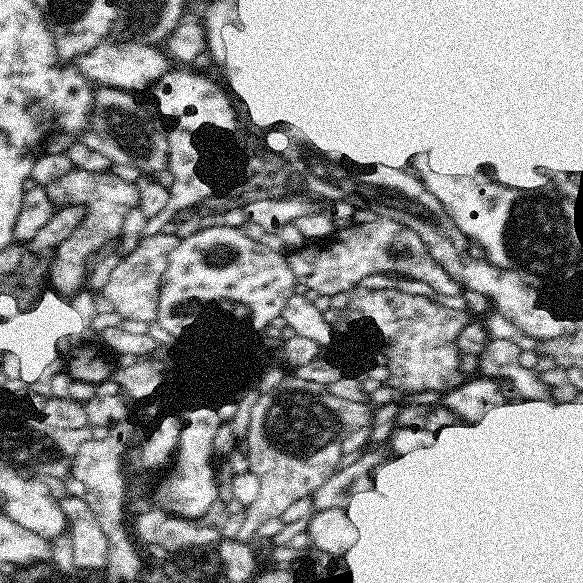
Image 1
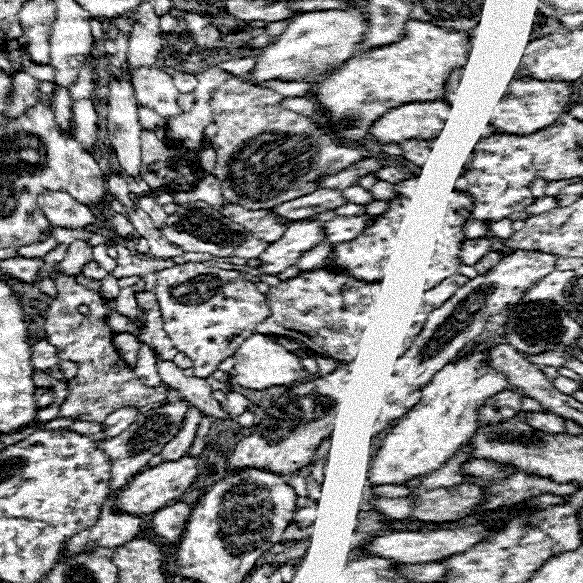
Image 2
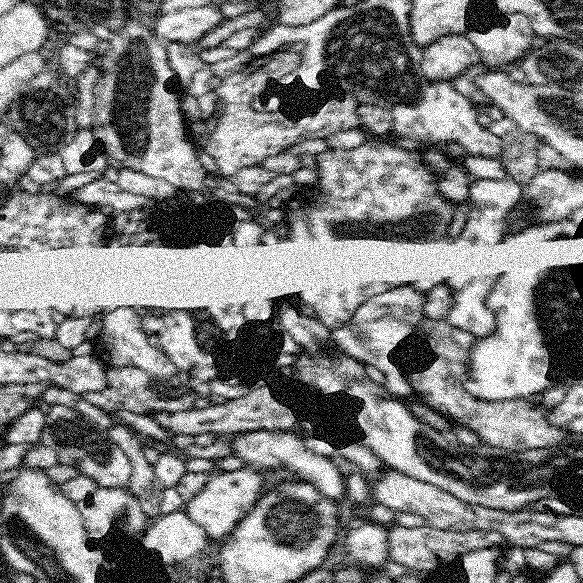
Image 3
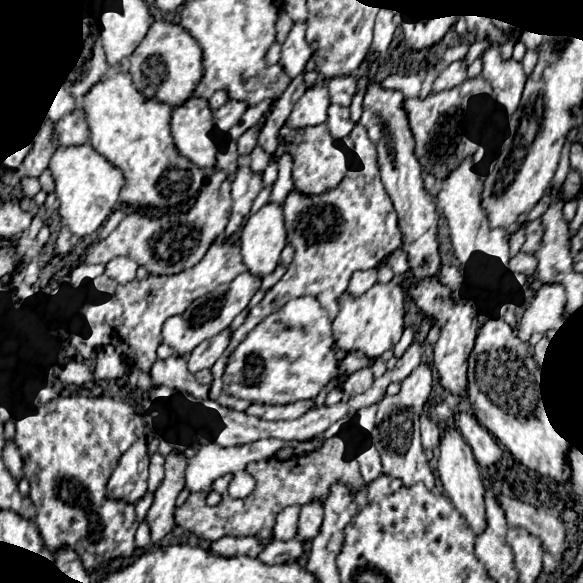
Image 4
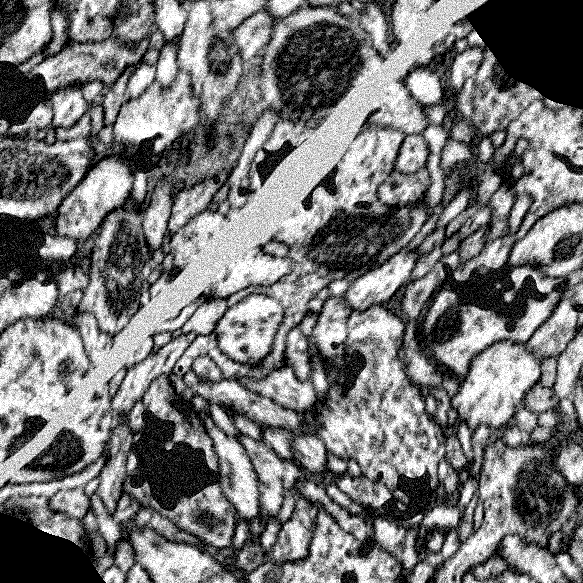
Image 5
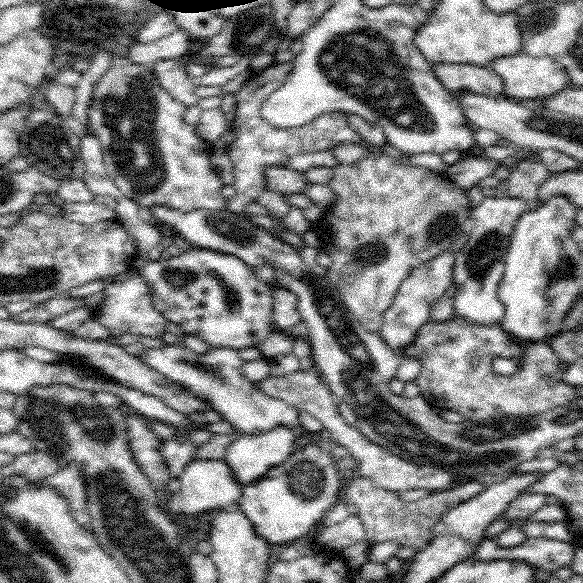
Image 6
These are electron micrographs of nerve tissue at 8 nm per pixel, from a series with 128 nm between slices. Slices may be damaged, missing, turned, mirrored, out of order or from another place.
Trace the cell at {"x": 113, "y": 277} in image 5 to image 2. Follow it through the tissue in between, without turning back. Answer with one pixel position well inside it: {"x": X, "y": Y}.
{"x": 147, "y": 434}

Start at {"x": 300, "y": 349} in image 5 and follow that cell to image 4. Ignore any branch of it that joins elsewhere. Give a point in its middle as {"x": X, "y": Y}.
{"x": 203, "y": 359}

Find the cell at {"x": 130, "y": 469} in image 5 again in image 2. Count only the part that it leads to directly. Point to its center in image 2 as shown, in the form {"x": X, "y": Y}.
{"x": 66, "y": 367}

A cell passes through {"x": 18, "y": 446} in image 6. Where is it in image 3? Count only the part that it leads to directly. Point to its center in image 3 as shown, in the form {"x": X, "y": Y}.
{"x": 58, "y": 475}

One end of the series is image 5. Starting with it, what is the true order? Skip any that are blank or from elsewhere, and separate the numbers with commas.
5, 4, 2, 1, 3, 6

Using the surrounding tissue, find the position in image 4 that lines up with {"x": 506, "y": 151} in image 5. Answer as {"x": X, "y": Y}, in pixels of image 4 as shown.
{"x": 291, "y": 62}

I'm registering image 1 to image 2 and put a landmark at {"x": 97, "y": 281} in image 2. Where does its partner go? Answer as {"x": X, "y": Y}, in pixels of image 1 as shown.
{"x": 93, "y": 337}

